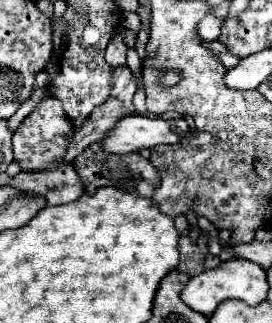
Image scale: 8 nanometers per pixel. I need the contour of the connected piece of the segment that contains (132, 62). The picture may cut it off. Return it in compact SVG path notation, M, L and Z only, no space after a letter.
M129 48L127 51L127 66L131 69L134 76L141 80L142 78L142 69L141 69L141 60L135 49Z

